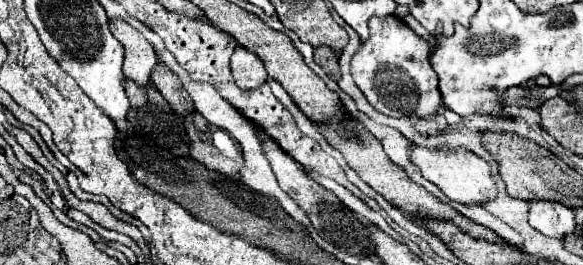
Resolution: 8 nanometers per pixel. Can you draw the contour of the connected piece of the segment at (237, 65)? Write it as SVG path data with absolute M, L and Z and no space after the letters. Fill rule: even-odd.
M240 45L232 53L230 69L232 69L234 81L242 89L254 89L254 87L262 85L262 81L268 79L268 73L262 65L262 59L258 59L258 55L254 55L252 51L242 49Z

